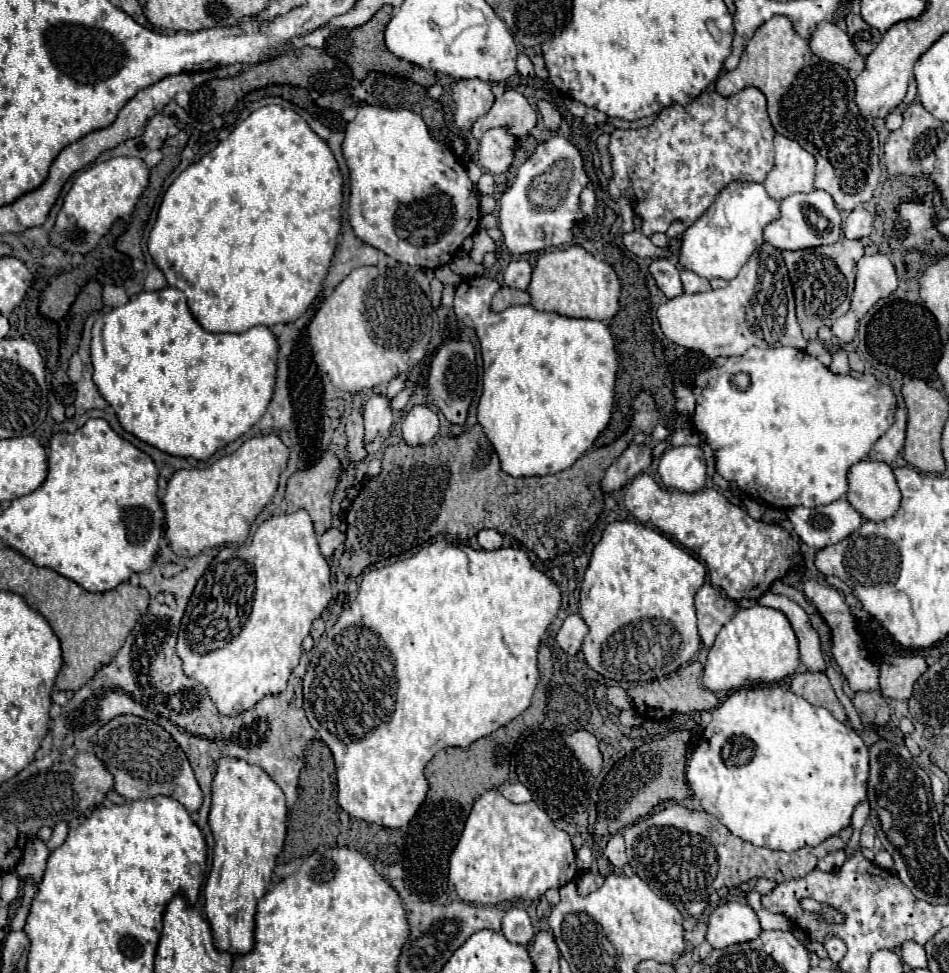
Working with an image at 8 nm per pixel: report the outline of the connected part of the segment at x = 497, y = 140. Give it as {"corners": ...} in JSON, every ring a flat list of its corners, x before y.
{"corners":[[509,126,491,128,483,134,479,142,479,152,477,152,479,164,493,174,507,172,513,162,515,148,517,148,517,138,509,132]]}

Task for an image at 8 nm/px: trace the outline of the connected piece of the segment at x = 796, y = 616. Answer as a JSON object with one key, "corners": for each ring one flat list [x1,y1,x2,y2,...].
{"corners":[[763,594,759,600,759,604,763,606,771,606,775,610,781,610,789,620,791,620,791,626,799,638,799,652,801,652,801,662,807,666,809,672,823,672,827,670,825,666,825,660,823,660,823,650,821,650,821,640,819,640,819,634,813,630,805,610,791,602,789,598,785,596,779,596,779,594]]}

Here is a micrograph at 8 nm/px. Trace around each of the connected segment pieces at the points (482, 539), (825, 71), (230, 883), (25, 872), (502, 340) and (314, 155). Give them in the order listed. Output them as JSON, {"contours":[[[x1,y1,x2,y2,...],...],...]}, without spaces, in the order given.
{"contours":[[[481,530,477,534,477,542,485,550,497,550,503,544,503,536,497,530]],[[773,16,767,20,759,30,753,34,753,38,747,42,747,48,741,56,741,62,737,70,725,72,717,80,717,92,721,96,731,96,745,86,757,86,767,96,767,108,771,116,773,128,787,136,797,140,807,152,811,152,817,158,817,176,815,176,815,188,821,188,829,192,837,204,839,210,853,210,857,204,869,202,881,176,879,168,879,134,871,120,863,118,853,96,853,78,845,68,831,64,819,56,815,56,809,48,809,40,801,38,787,16]],[[223,758,219,762,215,780,213,780,213,806,209,812,209,826,215,836,213,864,205,886,205,914,211,924,213,940,219,952,229,952,233,956,249,952,253,948,253,916,257,912,257,900,269,890,271,874,277,862,279,852,283,850,285,840,285,820,287,804,281,788,267,776,259,766,251,766,245,760]],[[37,836,31,838,25,846,25,854,21,858,21,864,17,864,17,868,15,868,17,876,21,880,37,886,41,882,43,872,45,872,47,856,49,856,49,850,47,850,45,842,41,842]],[[465,278,455,290,455,314,473,328,483,354,483,394,477,406,477,420,495,446,503,472,519,476,545,476,571,468,607,428,615,400,617,352,611,330,601,320,569,318,557,312,539,312,531,304,509,306,505,312,491,312,491,298,501,288,495,278]],[[271,104,255,110,247,120,243,120,229,134,227,140,223,140,215,150,205,154,197,164,185,168,175,178,175,182,169,186,169,190,163,196,161,208,157,212,157,222,149,234,147,248,155,264,163,270,169,286,179,288,187,294,187,302,193,316,207,332,245,332,259,324,273,326,279,322,295,322,313,304,327,276,331,256,337,248,337,236,341,232,341,204,343,204,343,174,327,142,321,140,309,128,307,120,299,116,295,110]]]}

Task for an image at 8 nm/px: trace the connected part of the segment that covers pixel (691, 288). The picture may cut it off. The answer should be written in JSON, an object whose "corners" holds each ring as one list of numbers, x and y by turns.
{"corners":[[689,270,681,272,681,282,683,282,685,294,695,294,695,292,707,292,707,290,711,290,709,280,705,280,705,278,697,276,695,272,689,272]]}

